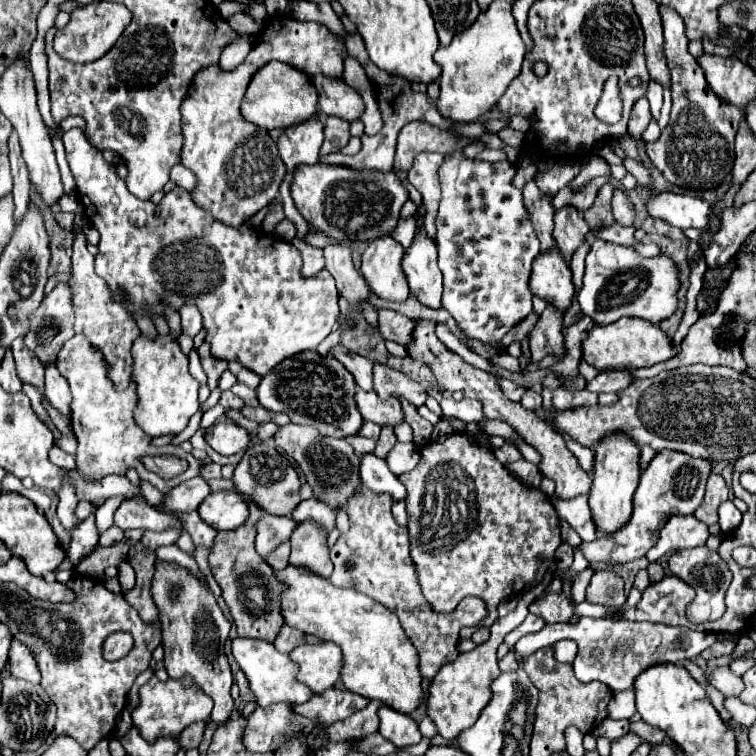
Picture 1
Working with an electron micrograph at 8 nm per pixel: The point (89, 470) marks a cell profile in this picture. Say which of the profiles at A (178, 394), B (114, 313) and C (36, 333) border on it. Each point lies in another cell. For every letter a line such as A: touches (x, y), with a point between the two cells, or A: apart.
A: touches (132, 413)
B: touches (104, 361)
C: touches (62, 346)

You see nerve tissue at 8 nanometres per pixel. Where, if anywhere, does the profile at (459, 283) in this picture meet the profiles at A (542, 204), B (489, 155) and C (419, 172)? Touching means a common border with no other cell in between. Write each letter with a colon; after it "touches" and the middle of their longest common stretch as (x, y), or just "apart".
A: touches (530, 221)
B: touches (490, 162)
C: touches (440, 197)

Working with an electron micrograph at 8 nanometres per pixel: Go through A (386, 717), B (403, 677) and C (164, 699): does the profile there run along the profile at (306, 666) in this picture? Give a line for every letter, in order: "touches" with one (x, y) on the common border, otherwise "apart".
A: apart
B: touches (341, 655)
C: apart

